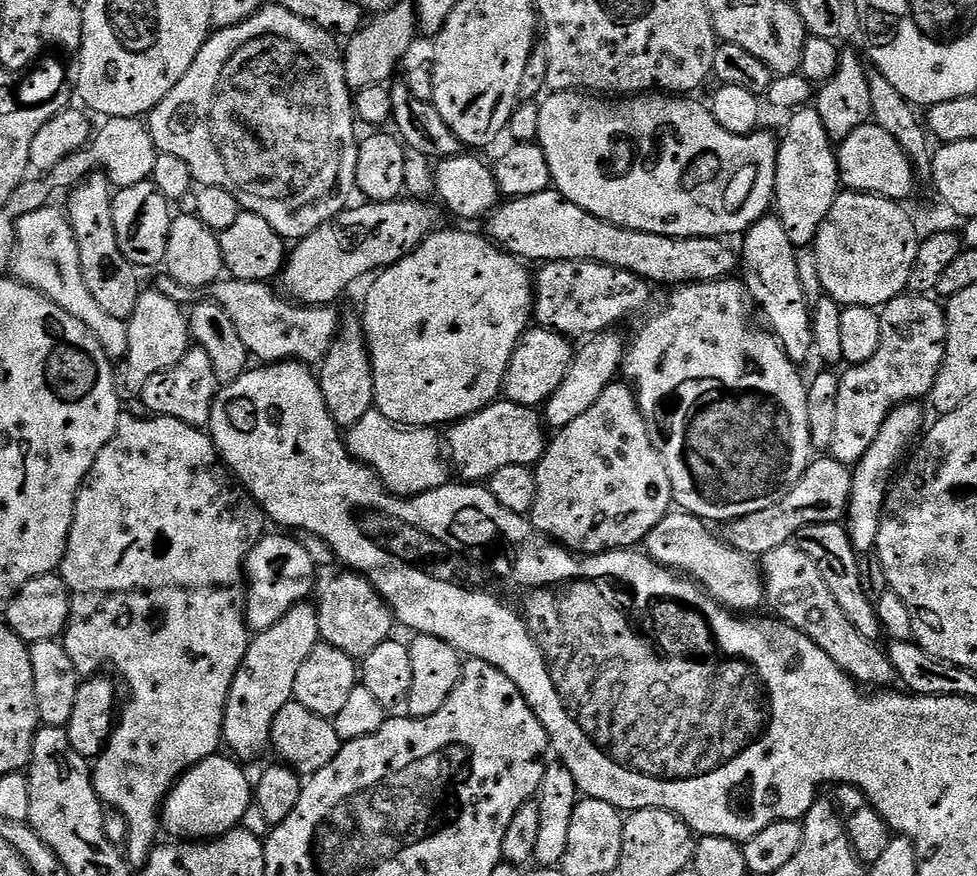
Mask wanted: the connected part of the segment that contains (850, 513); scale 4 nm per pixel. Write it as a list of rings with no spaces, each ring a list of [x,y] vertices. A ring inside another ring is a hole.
[[[904,404],[896,408],[884,420],[876,441],[869,443],[864,456],[855,465],[852,475],[851,503],[848,505],[846,527],[852,546],[857,553],[868,554],[876,547],[878,530],[882,519],[882,509],[886,504],[886,488],[883,488],[884,479],[888,471],[900,460],[900,455],[908,448],[912,439],[915,441],[921,435],[924,424],[924,412],[916,404]],[[917,435],[917,436],[916,436]],[[916,436],[916,437],[915,437]],[[881,507],[881,508],[880,508]]]

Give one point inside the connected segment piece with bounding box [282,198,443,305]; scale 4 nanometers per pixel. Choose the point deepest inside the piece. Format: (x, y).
(373, 236)

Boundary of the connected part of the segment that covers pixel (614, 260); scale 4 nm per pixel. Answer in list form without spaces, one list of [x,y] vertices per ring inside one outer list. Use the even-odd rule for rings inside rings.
[[[552,188],[506,203],[489,217],[489,235],[505,251],[526,262],[598,261],[625,269],[652,284],[672,284],[668,286],[708,283],[735,273],[736,256],[726,245],[729,243],[719,237],[672,237],[618,227],[582,210]]]

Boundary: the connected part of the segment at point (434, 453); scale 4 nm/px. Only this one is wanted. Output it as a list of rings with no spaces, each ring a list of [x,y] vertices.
[[[369,410],[351,428],[344,441],[351,453],[365,467],[372,467],[385,488],[401,498],[433,493],[446,482],[442,460],[442,442],[432,428],[409,428],[388,420],[379,410]]]

